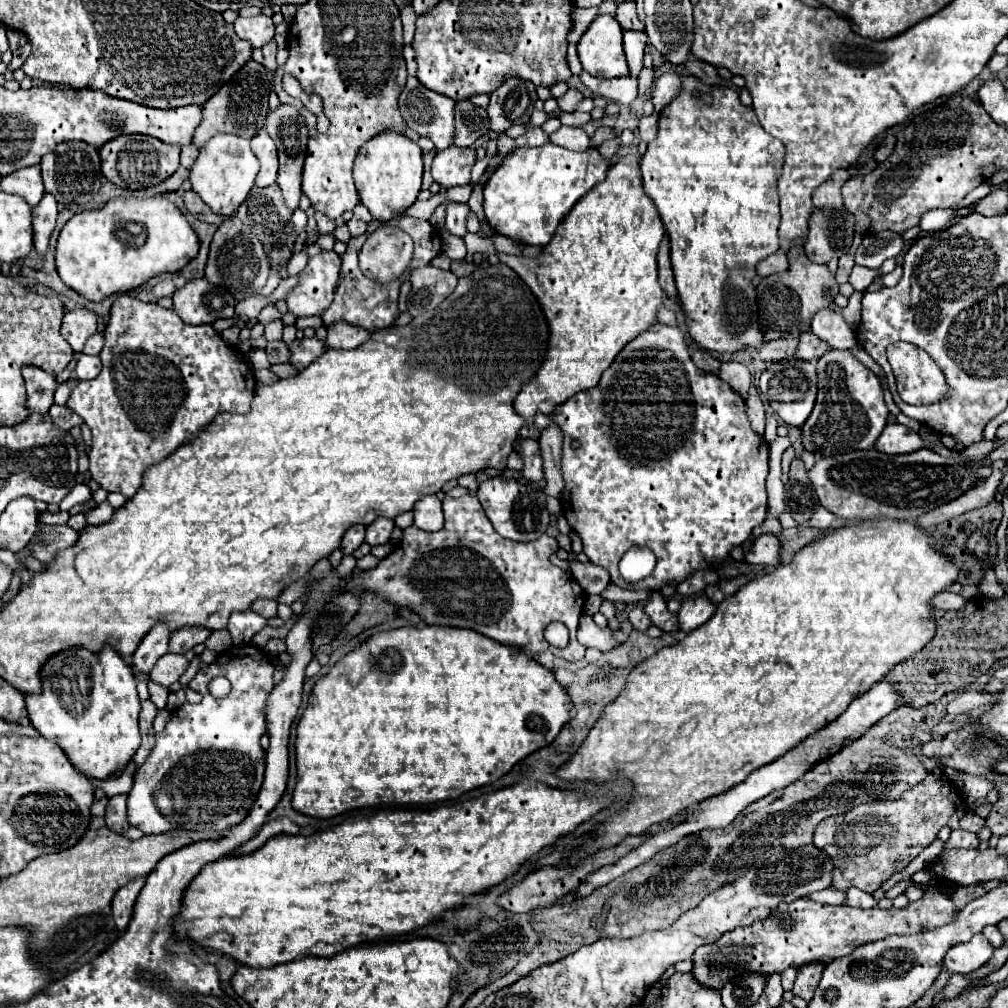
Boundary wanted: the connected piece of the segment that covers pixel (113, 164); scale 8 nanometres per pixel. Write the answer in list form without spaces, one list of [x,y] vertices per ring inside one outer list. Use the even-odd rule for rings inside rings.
[[[121,135],[111,141],[107,141],[101,149],[101,171],[103,175],[125,189],[147,189],[161,181],[165,181],[169,175],[173,175],[179,167],[179,145],[167,145],[155,137],[133,137],[133,135]]]

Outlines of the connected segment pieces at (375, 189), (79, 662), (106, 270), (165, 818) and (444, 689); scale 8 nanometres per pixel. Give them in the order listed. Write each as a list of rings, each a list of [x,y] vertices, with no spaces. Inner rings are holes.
[[[395,131],[379,133],[371,141],[367,141],[363,149],[359,149],[353,175],[359,201],[369,209],[373,219],[389,221],[393,217],[403,215],[417,201],[423,177],[421,149],[417,143],[413,143],[401,133]]]
[[[69,647],[59,655],[49,657],[41,667],[41,693],[25,695],[31,725],[47,739],[55,741],[77,771],[91,779],[107,779],[125,769],[129,759],[139,749],[139,695],[131,667],[111,647],[103,647],[99,653],[91,653],[85,647]]]
[[[163,195],[137,199],[137,197],[117,197],[107,201],[101,209],[81,211],[73,215],[59,233],[55,249],[55,265],[61,281],[91,301],[103,301],[109,295],[125,293],[143,285],[161,273],[179,273],[191,259],[199,253],[199,237],[189,225],[185,215],[175,203]]]
[[[255,645],[231,647],[217,659],[223,661],[211,663],[205,673],[197,673],[189,683],[193,691],[203,695],[201,703],[185,703],[171,715],[167,727],[155,735],[155,747],[151,749],[147,761],[135,773],[135,783],[127,799],[127,819],[133,827],[139,827],[147,835],[173,829],[213,829],[217,833],[223,833],[239,825],[249,815],[263,785],[265,751],[259,739],[267,731],[263,709],[273,689],[273,663],[267,661],[263,651]],[[217,675],[223,675],[231,681],[231,693],[225,699],[215,699],[207,691],[207,683]]]
[[[425,625],[423,629],[417,627],[399,627],[375,633],[367,639],[361,647],[349,651],[339,663],[331,667],[331,671],[321,677],[315,687],[313,695],[309,695],[309,705],[303,711],[299,725],[297,725],[297,739],[295,739],[295,755],[297,755],[297,785],[293,791],[293,809],[317,817],[329,819],[341,815],[351,809],[371,807],[371,805],[409,805],[409,803],[437,803],[437,801],[451,801],[459,799],[463,793],[477,789],[481,785],[493,783],[501,779],[505,773],[511,771],[515,763],[531,755],[533,751],[547,747],[561,727],[573,717],[573,703],[567,697],[565,689],[555,681],[553,673],[541,667],[537,661],[529,659],[525,651],[517,647],[507,647],[501,643],[491,641],[469,629],[459,627],[439,627],[439,625]]]

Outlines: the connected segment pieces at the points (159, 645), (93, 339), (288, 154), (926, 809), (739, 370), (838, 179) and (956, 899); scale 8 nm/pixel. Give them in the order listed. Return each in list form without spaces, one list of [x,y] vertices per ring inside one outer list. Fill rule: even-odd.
[[[159,621],[151,627],[151,631],[141,639],[137,651],[133,653],[133,665],[143,671],[149,673],[153,669],[153,665],[157,663],[159,657],[163,657],[165,653],[169,653],[169,639],[171,639],[171,627],[165,621]]]
[[[97,331],[95,335],[91,335],[91,337],[87,339],[87,343],[85,343],[85,347],[83,347],[83,353],[99,355],[99,351],[101,351],[103,343],[105,343],[105,337],[103,337],[103,333],[101,333],[101,331]]]
[[[279,105],[277,111],[269,113],[269,117],[267,117],[267,131],[277,141],[277,151],[279,151],[277,183],[283,191],[285,205],[291,211],[295,211],[295,209],[299,209],[299,199],[303,195],[301,173],[303,173],[303,161],[305,161],[305,151],[307,151],[307,127],[305,127],[301,115],[291,105]]]
[[[929,775],[893,803],[859,805],[847,811],[847,815],[823,819],[815,829],[813,843],[833,859],[831,889],[845,891],[857,887],[867,893],[877,891],[885,879],[907,867],[909,861],[931,845],[941,827],[959,827],[959,819],[967,811],[967,803],[961,795],[951,781]]]
[[[723,361],[719,367],[719,377],[727,381],[735,393],[739,393],[741,397],[747,397],[747,391],[751,387],[751,373],[743,363]]]
[[[845,169],[835,171],[821,187],[815,189],[815,193],[813,193],[813,205],[815,205],[817,209],[829,207],[829,209],[839,211],[839,209],[843,207],[841,187],[843,187],[843,183],[845,183],[847,179],[849,179],[849,171],[845,171]]]
[[[971,885],[971,887],[959,887],[957,891],[953,891],[951,895],[949,895],[949,899],[953,901],[953,905],[955,905],[955,909],[961,909],[961,907],[965,907],[969,901],[973,901],[973,899],[977,899],[977,897],[981,897],[985,893],[985,889],[981,887],[981,885]]]

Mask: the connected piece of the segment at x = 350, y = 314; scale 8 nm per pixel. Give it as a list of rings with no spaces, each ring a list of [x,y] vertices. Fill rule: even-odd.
[[[367,233],[361,237],[351,237],[351,241],[347,243],[347,253],[341,257],[343,265],[341,265],[341,277],[339,277],[339,283],[335,289],[335,299],[333,299],[331,307],[321,315],[325,327],[345,321],[345,323],[361,327],[365,331],[377,331],[377,329],[391,327],[395,323],[395,319],[399,317],[397,297],[399,297],[401,279],[391,281],[391,283],[375,283],[375,281],[367,279],[357,265],[357,253],[359,253],[361,245],[365,243],[365,239],[367,239]]]

